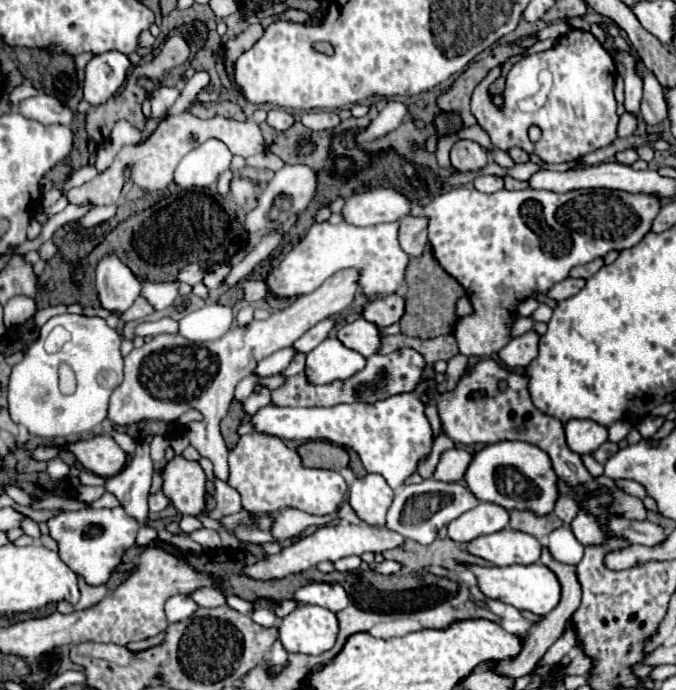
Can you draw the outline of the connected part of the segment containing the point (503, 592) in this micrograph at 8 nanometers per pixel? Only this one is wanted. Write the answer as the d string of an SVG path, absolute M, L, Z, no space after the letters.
M464 564L476 576L478 588L486 598L500 600L510 604L518 610L530 610L534 614L548 614L560 602L560 584L554 572L544 564L530 564L530 566L478 566L478 564Z

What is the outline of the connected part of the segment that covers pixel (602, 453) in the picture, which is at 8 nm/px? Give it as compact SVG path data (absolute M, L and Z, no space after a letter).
M604 442L592 456L594 456L594 460L596 462L600 462L600 464L606 464L606 460L610 458L610 456L614 456L616 452L620 450L620 446L618 444L614 444L614 442Z

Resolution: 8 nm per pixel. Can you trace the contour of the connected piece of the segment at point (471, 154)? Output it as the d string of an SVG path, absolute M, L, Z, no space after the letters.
M458 140L450 150L450 162L458 172L480 172L488 164L488 152L472 140Z

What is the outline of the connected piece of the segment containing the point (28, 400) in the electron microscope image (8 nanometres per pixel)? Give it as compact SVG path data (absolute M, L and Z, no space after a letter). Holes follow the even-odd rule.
M58 314L52 316L39 330L38 339L26 350L20 364L12 368L8 384L8 410L14 422L24 424L32 436L42 438L66 438L80 436L84 432L96 430L108 414L108 398L114 388L122 382L122 354L120 354L122 336L118 330L110 328L104 318L84 316L84 314ZM66 362L72 366L78 388L72 396L64 396L58 390L58 364Z

